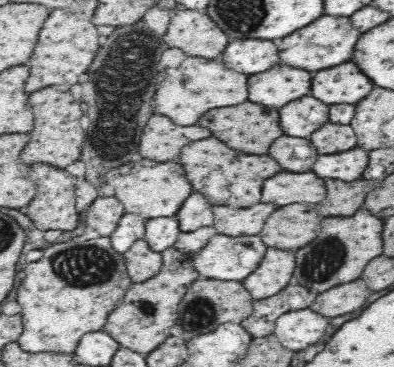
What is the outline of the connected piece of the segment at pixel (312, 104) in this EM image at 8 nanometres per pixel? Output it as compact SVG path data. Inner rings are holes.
M303 96L299 100L285 104L285 108L281 108L279 114L281 114L281 130L287 136L299 138L311 136L317 128L329 122L329 106L321 104L321 100L313 96Z

